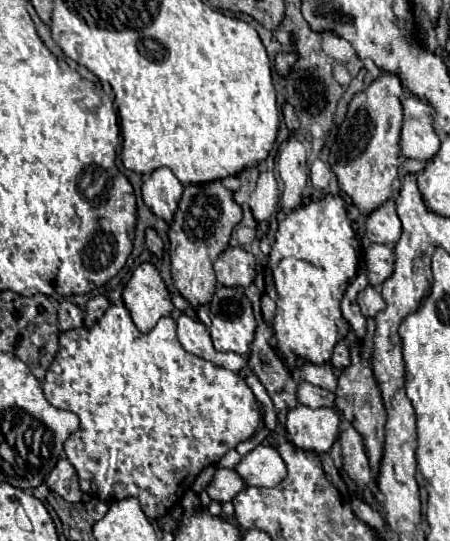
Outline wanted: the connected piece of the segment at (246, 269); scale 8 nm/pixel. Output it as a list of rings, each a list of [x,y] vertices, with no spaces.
[[[226,248],[224,254],[214,262],[218,284],[222,286],[250,286],[256,276],[256,262],[244,248]]]

